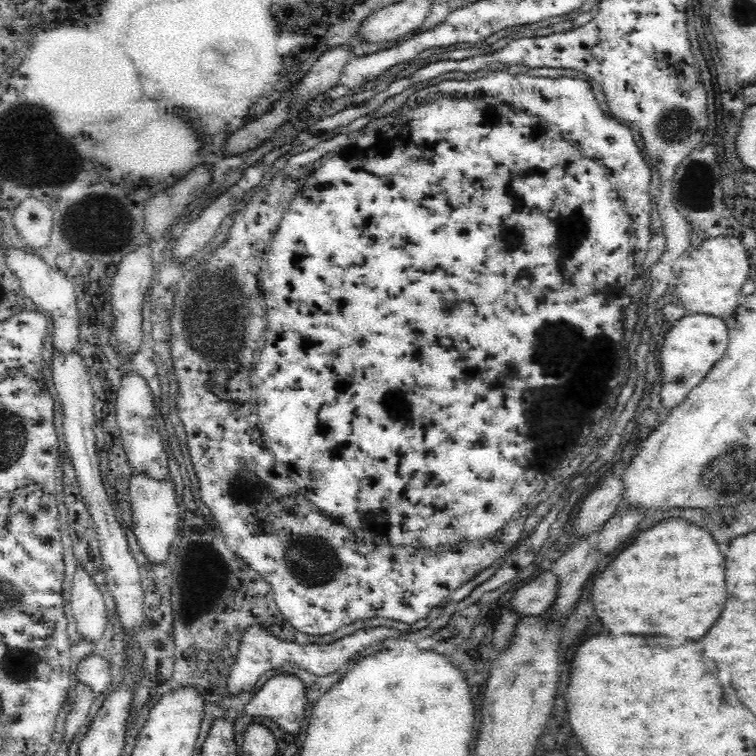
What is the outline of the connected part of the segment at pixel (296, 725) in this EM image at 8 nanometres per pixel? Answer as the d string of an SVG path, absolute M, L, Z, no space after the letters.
M282 673L271 676L246 704L248 716L268 716L278 726L298 736L306 723L306 687L298 676Z

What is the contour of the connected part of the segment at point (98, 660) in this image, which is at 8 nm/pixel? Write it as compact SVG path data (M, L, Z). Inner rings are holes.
M90 653L82 657L77 665L75 675L79 682L90 687L96 696L112 684L108 660L96 653Z

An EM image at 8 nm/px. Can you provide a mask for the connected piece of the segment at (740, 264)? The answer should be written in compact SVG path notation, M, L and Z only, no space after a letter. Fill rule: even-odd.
M718 236L703 240L696 248L690 243L688 250L674 260L674 280L670 287L678 290L678 301L690 312L730 318L742 301L740 289L749 277L750 261L744 246L734 236Z

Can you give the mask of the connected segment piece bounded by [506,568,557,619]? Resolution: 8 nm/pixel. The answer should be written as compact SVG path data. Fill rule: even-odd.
M548 568L534 580L519 588L506 608L510 608L518 619L524 616L543 616L553 604L556 588L555 574L552 574Z

